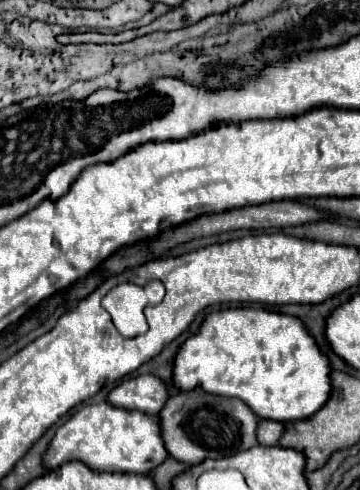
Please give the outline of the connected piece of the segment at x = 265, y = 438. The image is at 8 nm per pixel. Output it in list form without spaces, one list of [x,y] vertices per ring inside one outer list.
[[[259,421],[257,429],[257,439],[261,445],[279,445],[279,439],[283,435],[283,423],[279,421]]]

